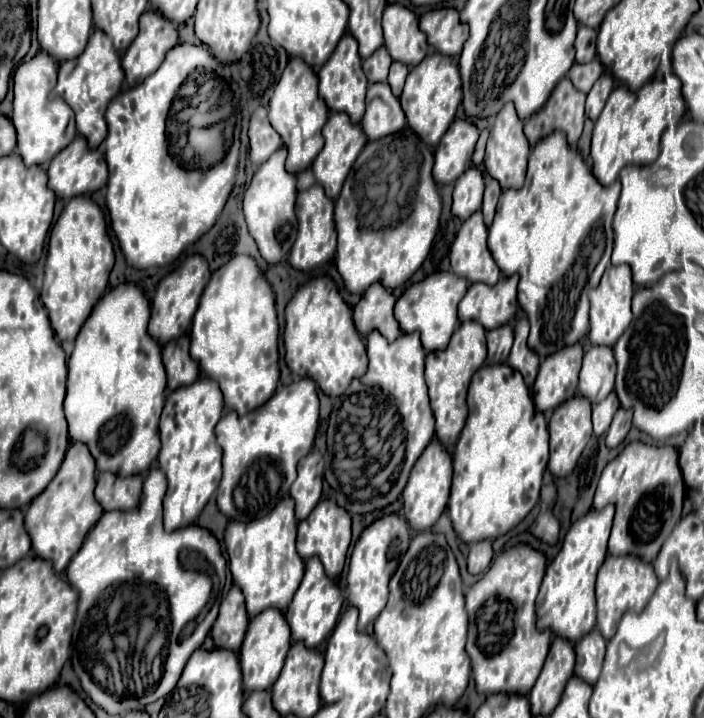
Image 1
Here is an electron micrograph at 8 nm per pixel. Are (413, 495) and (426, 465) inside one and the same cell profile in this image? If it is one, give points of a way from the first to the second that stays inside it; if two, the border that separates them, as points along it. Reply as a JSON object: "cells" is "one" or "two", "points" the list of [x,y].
{"cells":"one","points":[[412,494]]}

